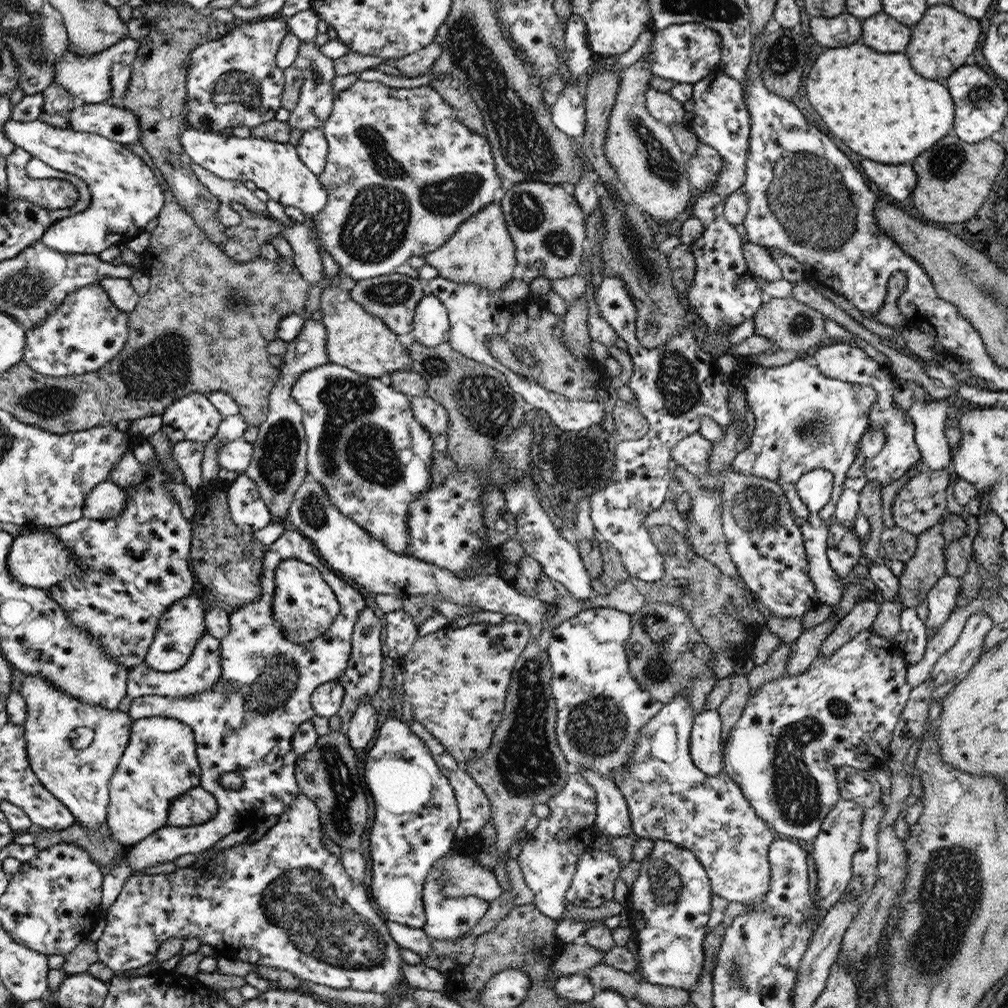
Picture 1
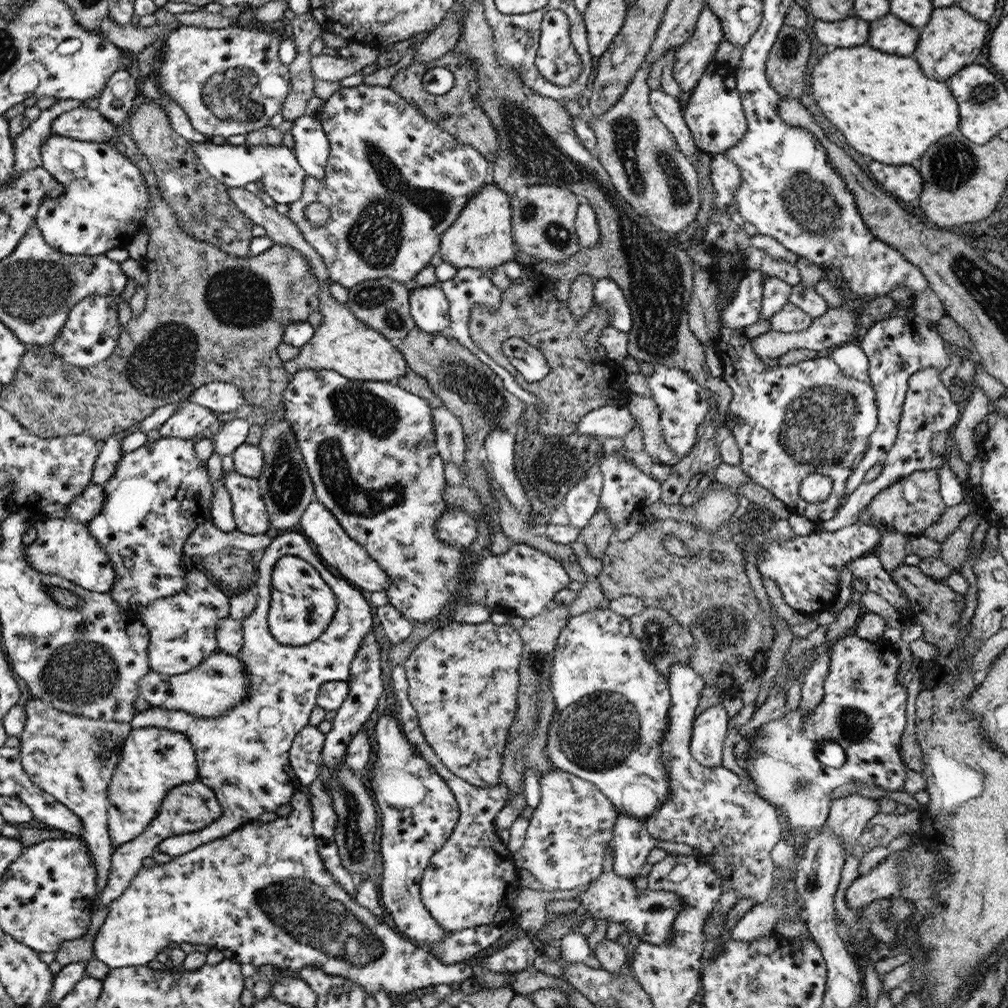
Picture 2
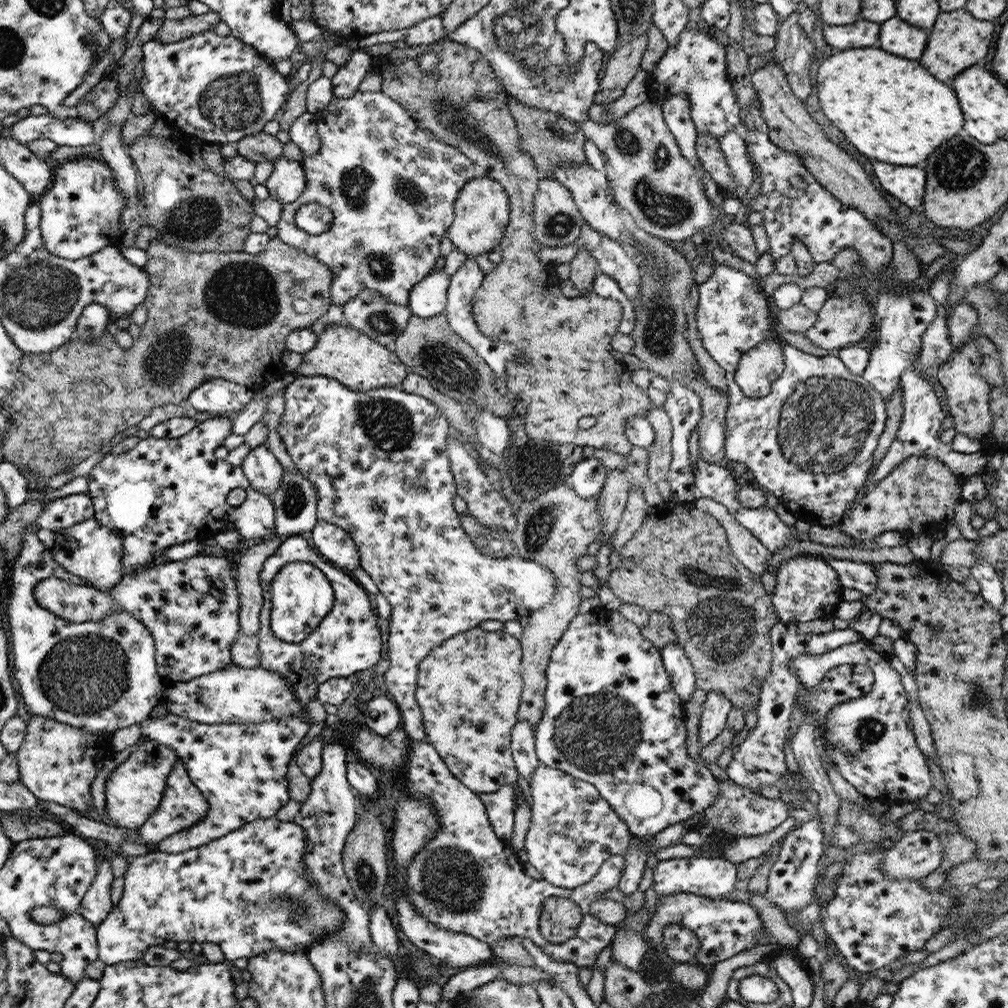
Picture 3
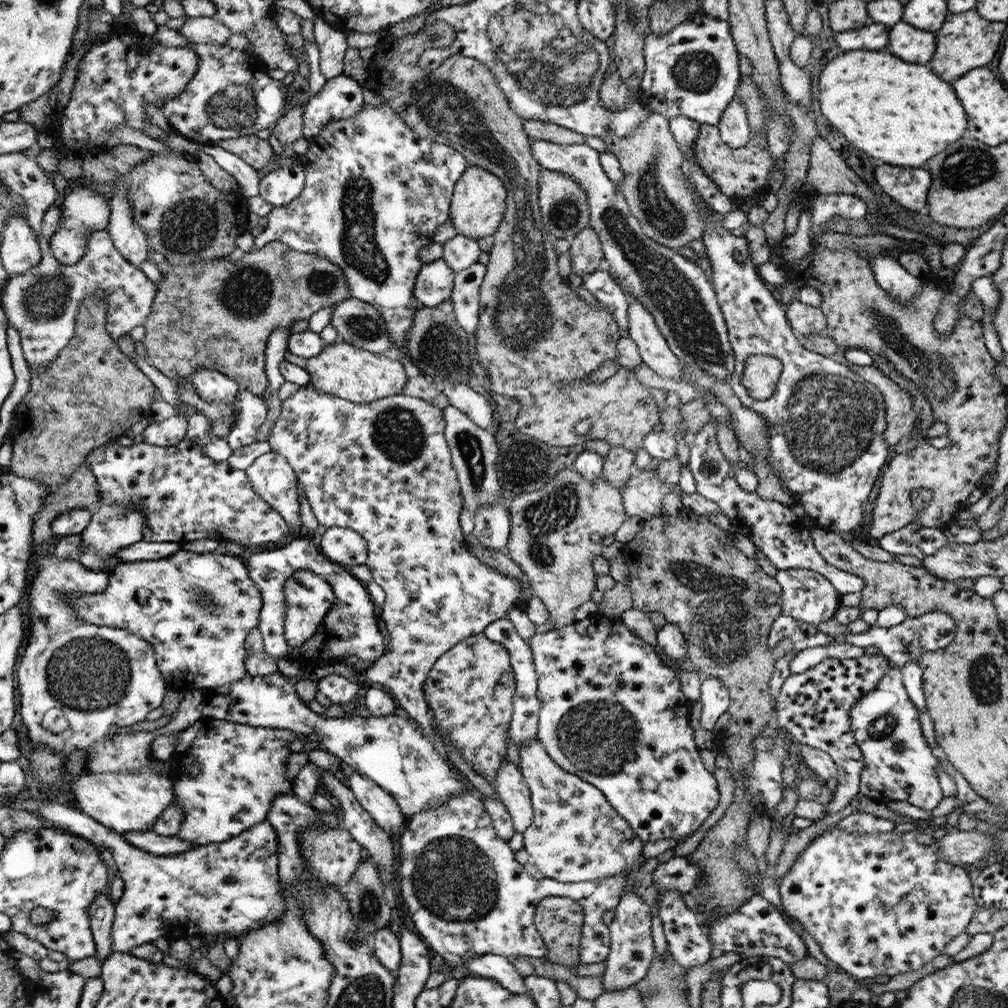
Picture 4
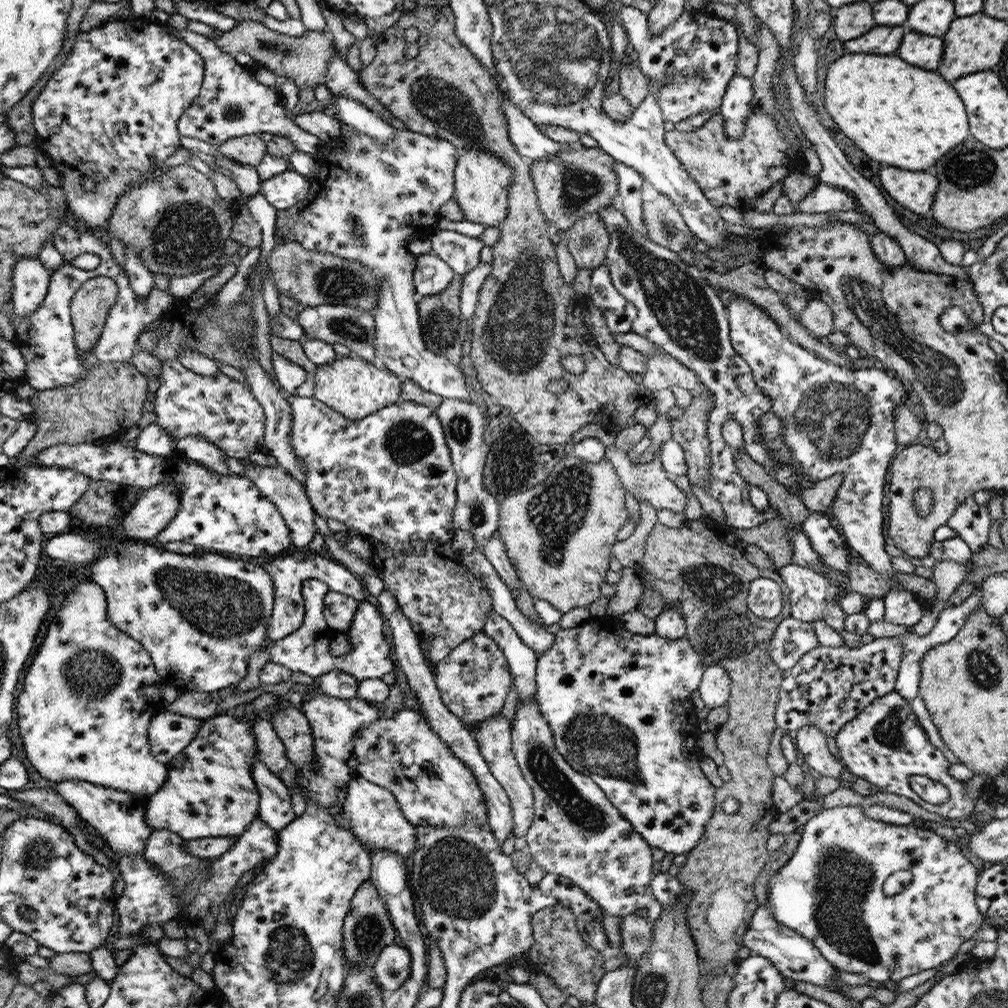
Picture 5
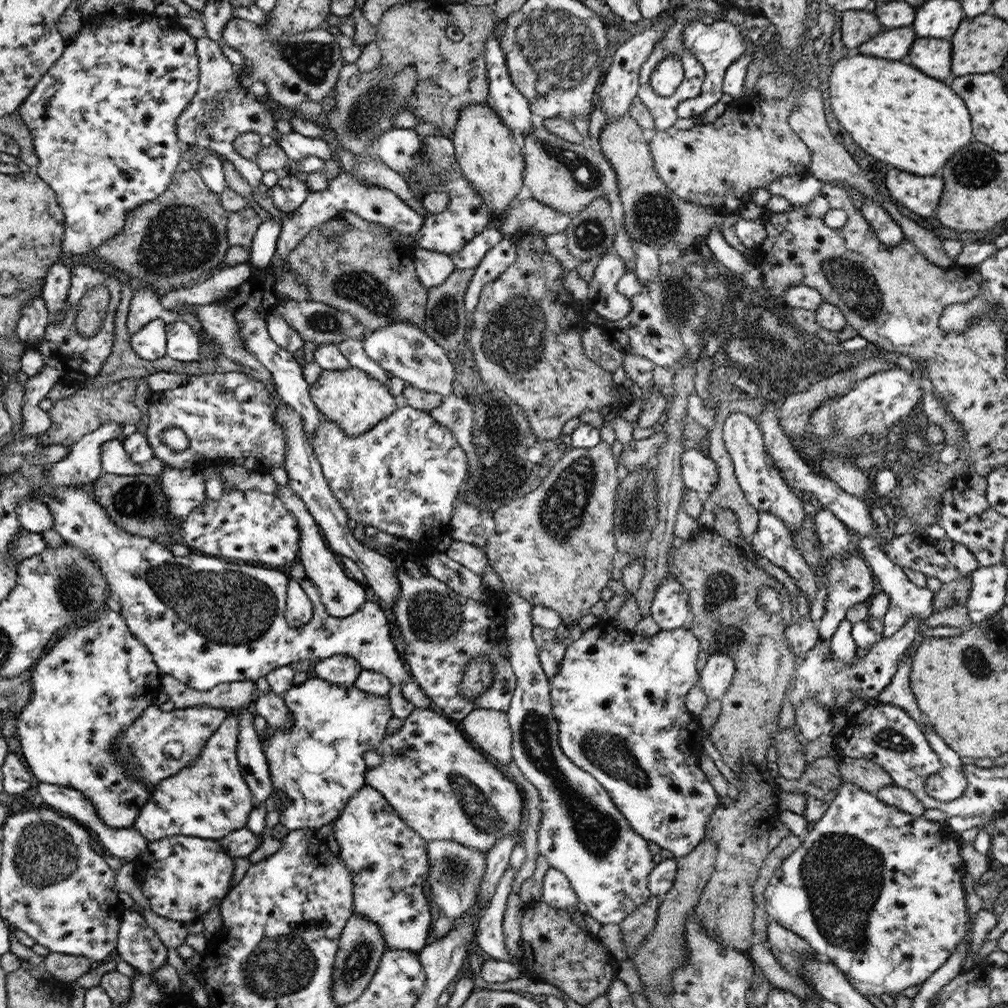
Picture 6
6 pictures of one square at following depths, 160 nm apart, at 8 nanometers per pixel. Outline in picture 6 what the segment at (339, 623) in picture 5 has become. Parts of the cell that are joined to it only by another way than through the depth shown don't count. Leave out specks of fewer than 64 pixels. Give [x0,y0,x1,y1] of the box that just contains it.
[274,485,366,619]

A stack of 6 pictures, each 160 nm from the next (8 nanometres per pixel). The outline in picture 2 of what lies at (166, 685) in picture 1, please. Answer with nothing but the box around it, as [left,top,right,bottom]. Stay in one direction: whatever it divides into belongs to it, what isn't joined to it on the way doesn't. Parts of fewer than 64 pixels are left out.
[139,648,253,718]

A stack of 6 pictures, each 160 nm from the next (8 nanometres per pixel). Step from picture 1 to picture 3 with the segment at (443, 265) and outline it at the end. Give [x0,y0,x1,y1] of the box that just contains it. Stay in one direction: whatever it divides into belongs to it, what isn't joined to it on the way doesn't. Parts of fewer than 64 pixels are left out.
[447,175,511,259]

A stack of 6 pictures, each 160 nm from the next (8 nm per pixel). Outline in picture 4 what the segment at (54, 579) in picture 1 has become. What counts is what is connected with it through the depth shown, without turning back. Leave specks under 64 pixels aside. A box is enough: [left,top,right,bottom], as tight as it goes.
[78,504,146,571]

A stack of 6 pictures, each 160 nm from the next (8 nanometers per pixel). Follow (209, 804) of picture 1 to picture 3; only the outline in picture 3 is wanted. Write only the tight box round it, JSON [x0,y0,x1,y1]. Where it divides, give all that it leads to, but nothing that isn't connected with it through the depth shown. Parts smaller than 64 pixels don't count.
[138,759,208,846]

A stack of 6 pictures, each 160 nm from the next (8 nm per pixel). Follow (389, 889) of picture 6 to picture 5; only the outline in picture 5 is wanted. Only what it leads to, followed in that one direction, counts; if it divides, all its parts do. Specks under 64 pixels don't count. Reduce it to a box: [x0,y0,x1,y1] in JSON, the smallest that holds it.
[340,776,416,863]

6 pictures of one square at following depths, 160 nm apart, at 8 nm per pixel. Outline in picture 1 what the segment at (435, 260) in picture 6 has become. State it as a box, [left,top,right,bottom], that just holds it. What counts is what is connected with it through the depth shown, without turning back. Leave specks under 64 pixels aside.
[412,293,449,347]

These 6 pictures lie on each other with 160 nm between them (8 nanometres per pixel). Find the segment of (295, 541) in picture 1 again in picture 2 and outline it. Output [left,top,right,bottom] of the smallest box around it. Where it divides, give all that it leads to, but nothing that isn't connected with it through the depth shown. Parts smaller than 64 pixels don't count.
[131,530,374,857]

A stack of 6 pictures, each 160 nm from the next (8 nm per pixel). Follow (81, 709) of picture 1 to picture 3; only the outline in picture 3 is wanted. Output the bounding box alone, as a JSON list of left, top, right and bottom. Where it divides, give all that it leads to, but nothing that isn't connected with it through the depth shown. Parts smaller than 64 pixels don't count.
[16,714,117,924]

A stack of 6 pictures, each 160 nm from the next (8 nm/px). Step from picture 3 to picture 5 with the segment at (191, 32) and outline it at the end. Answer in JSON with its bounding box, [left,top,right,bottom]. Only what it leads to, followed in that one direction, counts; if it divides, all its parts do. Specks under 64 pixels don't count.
[210,20,336,89]

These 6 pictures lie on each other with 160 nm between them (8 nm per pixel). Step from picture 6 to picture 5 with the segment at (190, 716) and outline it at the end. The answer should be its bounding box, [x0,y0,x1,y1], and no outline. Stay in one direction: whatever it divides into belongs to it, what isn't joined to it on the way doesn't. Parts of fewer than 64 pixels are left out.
[149,711,202,765]

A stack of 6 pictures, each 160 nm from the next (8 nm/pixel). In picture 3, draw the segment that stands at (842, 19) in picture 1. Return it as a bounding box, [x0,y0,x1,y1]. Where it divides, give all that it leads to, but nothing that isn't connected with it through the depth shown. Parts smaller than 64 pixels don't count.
[824,20,880,50]

